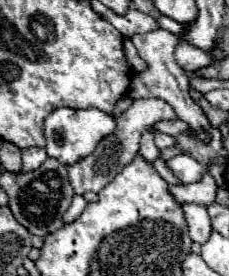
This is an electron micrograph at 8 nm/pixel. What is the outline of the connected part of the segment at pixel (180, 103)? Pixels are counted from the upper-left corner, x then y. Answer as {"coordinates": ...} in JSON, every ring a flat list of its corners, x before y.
{"coordinates":[[152,30,152,32,146,32,146,34,136,34,132,36,132,42,138,50,138,56,142,60,146,60,148,64,148,70,144,72,136,72,132,76,132,84,130,84,130,98,136,100,136,98,160,98,164,102,168,102,174,112,178,114,180,120,184,120,190,128,194,126,202,126,202,110,196,102,192,102,192,98,188,96,188,86,190,86,190,78,186,76,184,68,180,68,176,64,176,58,174,58,174,48,178,44,178,38,176,34,168,32,168,30]]}

